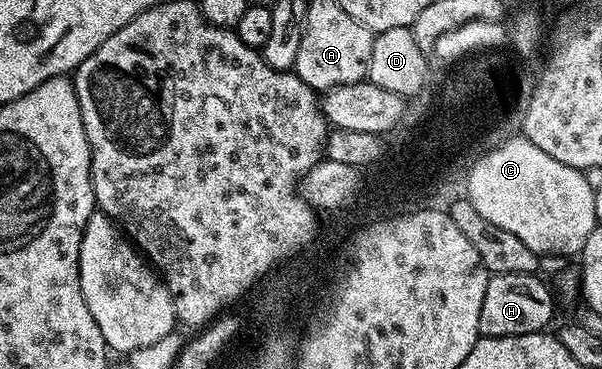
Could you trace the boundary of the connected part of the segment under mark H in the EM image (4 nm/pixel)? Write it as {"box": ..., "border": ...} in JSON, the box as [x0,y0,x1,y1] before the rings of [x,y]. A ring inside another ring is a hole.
{"box":[479,273,556,337],"border":[[[495,273],[484,291],[484,303],[480,303],[479,334],[483,337],[515,337],[540,333],[554,317],[556,297],[551,286],[532,273]]]}

